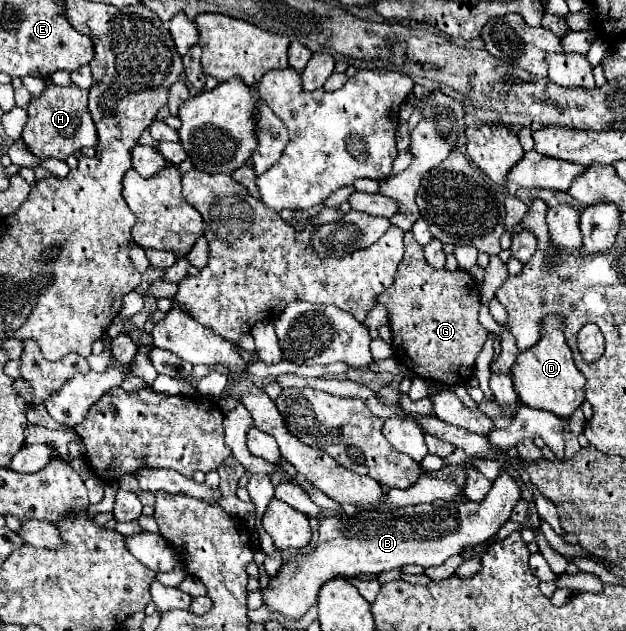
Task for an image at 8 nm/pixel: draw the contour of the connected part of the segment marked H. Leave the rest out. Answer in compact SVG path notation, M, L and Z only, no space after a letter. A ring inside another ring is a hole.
M74 82L70 86L48 84L44 92L34 96L28 104L28 122L22 130L22 140L34 156L60 160L78 154L86 146L96 146L98 136L88 112L88 90L76 86Z

